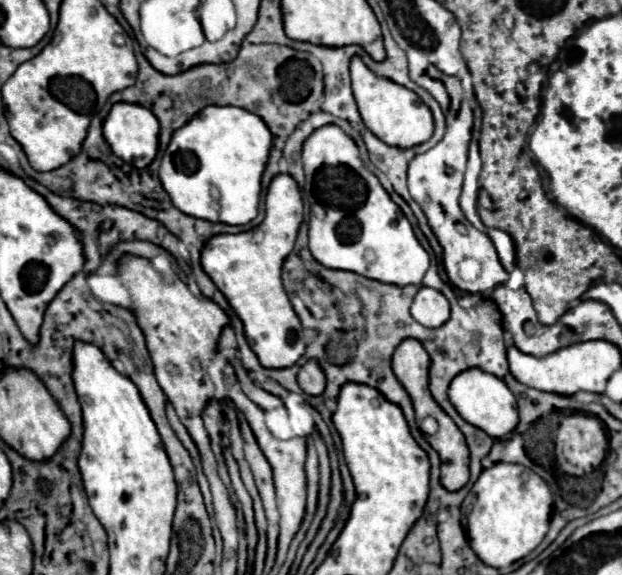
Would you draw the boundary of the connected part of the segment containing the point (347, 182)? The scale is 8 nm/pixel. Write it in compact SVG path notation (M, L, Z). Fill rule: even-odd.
M323 126L303 144L305 198L311 204L309 250L325 268L357 272L385 284L421 284L429 254L415 238L411 222L391 200L377 176L359 158L355 142L339 126Z

